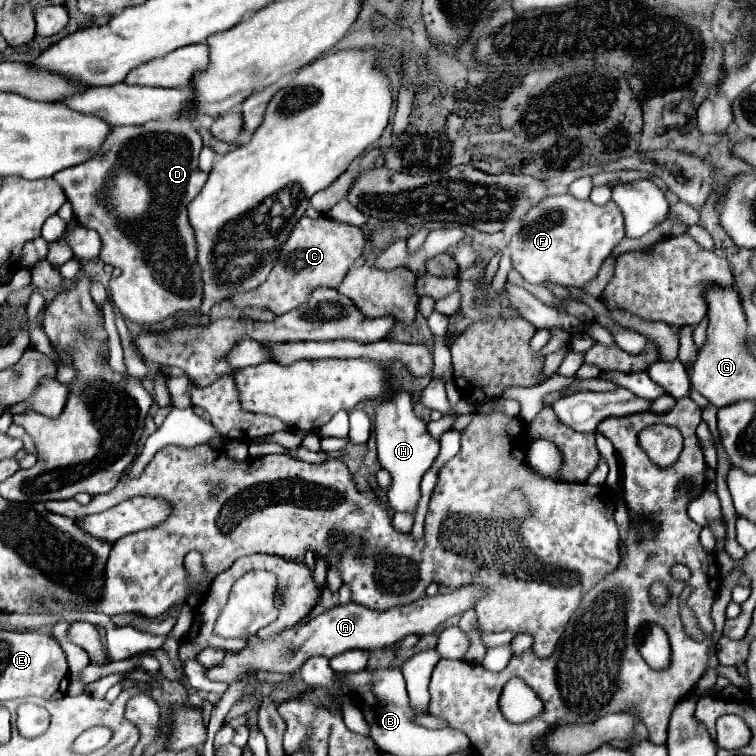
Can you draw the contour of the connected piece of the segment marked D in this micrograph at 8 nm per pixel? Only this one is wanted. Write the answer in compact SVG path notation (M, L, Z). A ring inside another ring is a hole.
M190 119L148 121L138 127L114 127L92 159L54 175L58 185L64 189L66 199L72 203L74 217L80 225L100 233L100 259L122 269L120 277L110 279L110 299L114 307L134 323L154 325L170 315L196 311L202 303L200 265L196 261L194 233L188 225L186 211L186 205L200 193L208 179L208 173L198 169L200 149L202 137ZM124 149L128 149L128 167L122 163Z

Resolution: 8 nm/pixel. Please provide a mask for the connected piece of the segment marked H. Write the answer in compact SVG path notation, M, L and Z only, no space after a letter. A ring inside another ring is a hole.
M402 391L394 399L376 407L376 443L378 443L378 461L384 471L390 473L392 481L388 487L388 507L394 513L410 513L414 515L420 503L420 481L424 473L432 467L438 457L440 443L434 439L426 423L418 419L412 411L412 397Z

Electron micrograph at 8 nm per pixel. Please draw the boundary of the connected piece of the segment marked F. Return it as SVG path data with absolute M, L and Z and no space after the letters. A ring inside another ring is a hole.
M554 195L540 201L540 205L532 207L530 213L524 217L524 227L518 235L510 241L510 255L514 269L528 281L528 283L560 283L560 285L574 285L586 287L598 273L602 261L614 251L614 247L626 237L624 233L624 215L616 203L606 203L602 207L594 205L592 201L578 201L566 195Z

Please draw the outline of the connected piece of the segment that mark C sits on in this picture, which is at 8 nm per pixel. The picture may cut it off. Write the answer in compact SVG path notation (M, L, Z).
M302 217L296 229L292 231L292 237L288 237L286 245L282 247L280 257L272 273L264 281L264 285L260 285L260 289L232 297L232 303L240 309L254 305L270 309L274 315L282 315L302 305L308 299L308 293L312 293L312 289L320 285L336 287L348 273L350 265L354 265L356 259L362 255L362 249L364 249L364 233L360 231L360 227L346 225L328 217L320 219Z

